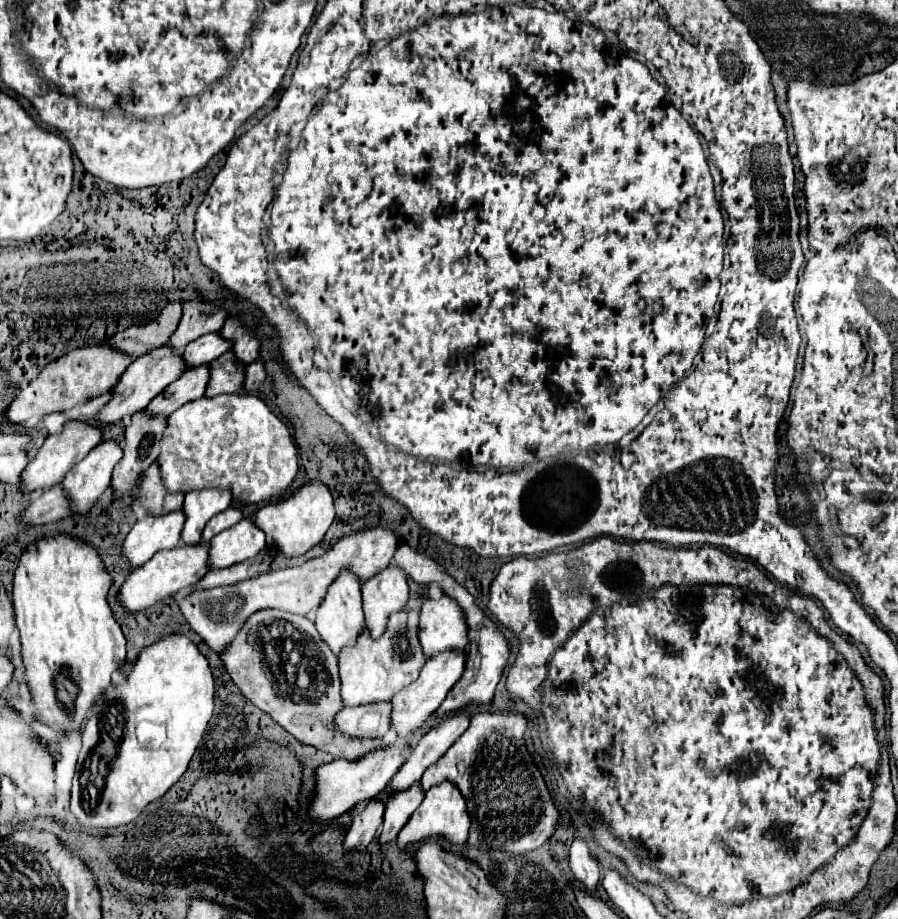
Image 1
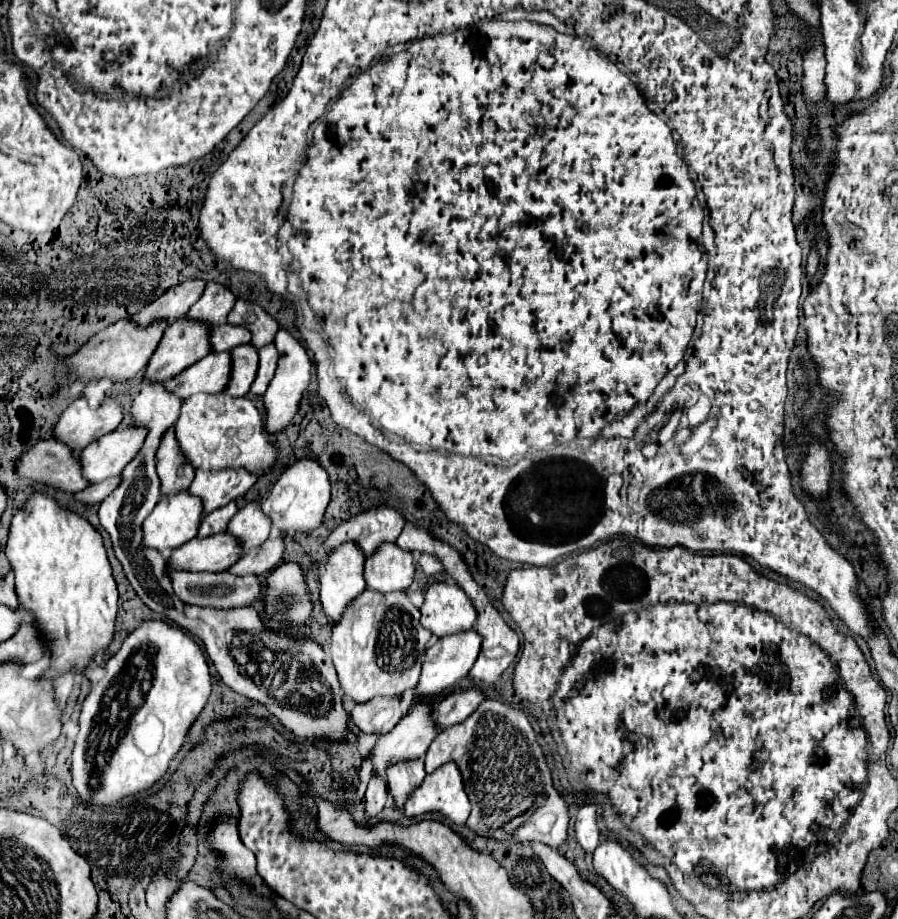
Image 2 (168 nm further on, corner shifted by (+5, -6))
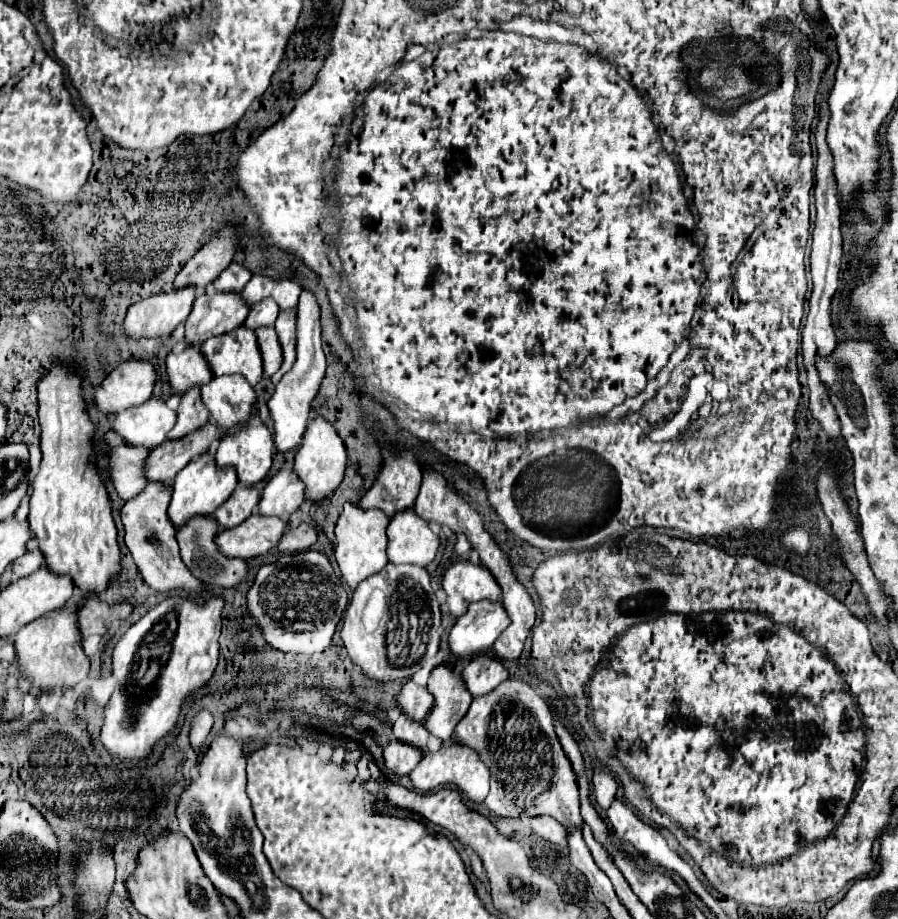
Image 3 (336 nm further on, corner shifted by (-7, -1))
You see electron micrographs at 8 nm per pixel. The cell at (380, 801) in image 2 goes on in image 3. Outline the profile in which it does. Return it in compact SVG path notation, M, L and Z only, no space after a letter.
M392 738L384 748L386 768L396 774L410 774L416 768L416 764L422 760L422 756L424 752L420 748L408 742L400 742L396 738Z

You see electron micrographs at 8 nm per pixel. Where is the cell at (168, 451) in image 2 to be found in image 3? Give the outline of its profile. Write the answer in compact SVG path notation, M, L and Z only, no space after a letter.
M200 386L188 388L180 400L180 406L178 406L178 422L170 430L168 438L176 440L176 438L182 438L182 436L198 430L202 424L208 422L208 416L210 414L208 414L208 410L202 402L202 396L200 396Z

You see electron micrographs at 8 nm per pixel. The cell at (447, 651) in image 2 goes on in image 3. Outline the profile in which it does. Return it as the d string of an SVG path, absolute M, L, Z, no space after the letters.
M474 602L450 630L450 648L456 656L488 652L506 628L506 624L510 624L510 616L502 602Z

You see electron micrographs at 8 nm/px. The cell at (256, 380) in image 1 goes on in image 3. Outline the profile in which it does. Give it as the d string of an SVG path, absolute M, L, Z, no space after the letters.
M288 308L288 310L280 312L280 316L276 320L276 332L278 332L278 338L282 344L284 362L282 362L282 368L272 376L274 384L278 384L282 380L282 376L296 362L296 308Z

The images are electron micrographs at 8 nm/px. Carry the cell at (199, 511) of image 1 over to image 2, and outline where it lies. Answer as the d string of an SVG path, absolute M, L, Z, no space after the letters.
M198 469L188 491L202 501L204 517L214 509L220 509L222 505L228 505L236 497L244 495L254 483L256 477L250 477L250 473L246 473L244 469L224 469L222 473L214 473L212 469Z

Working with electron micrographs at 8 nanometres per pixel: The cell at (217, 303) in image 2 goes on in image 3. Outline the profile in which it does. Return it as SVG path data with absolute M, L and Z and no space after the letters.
M230 262L230 266L216 278L214 286L218 292L242 292L242 288L248 284L252 272L236 262Z

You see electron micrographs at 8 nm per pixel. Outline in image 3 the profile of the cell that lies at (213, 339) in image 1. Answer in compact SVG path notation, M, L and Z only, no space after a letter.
M270 298L260 300L250 310L250 316L246 318L244 324L248 328L254 328L254 330L260 328L260 326L274 326L274 320L278 318L278 312L280 312L280 308L278 308L278 304L274 300L270 300Z

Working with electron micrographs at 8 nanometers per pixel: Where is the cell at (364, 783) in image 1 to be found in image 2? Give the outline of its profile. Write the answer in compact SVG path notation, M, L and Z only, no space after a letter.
M422 703L422 705L414 705L410 709L410 713L406 717L400 719L400 723L386 735L380 735L376 745L372 747L368 761L372 765L372 773L376 775L386 775L388 767L394 763L402 763L402 761L414 761L424 757L424 753L428 751L428 745L434 741L436 737L436 729L434 729L434 717L432 717L432 709Z

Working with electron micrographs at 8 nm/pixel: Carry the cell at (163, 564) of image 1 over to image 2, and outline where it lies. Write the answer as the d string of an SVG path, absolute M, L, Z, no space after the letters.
M226 533L206 539L194 537L186 545L176 547L166 559L166 575L170 577L172 571L220 573L226 571L240 557L240 553L238 543Z

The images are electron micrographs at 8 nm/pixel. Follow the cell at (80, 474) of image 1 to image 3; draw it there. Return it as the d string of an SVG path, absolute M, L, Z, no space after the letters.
M162 400L148 402L118 412L114 418L114 432L118 432L130 446L160 446L176 424L176 412Z

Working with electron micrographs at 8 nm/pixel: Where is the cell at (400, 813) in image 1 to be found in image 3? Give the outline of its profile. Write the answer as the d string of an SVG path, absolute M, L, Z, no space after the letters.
M400 712L398 720L394 722L394 736L398 740L406 740L418 748L422 748L426 752L426 740L428 740L428 732L424 722L416 722L410 720L410 716L406 716L406 712Z

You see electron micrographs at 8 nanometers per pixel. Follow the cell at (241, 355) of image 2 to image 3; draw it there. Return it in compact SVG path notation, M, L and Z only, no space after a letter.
M262 326L256 330L256 334L258 334L262 358L264 358L266 376L270 378L274 372L278 372L278 368L282 364L282 346L280 346L280 340L278 340L274 326Z

